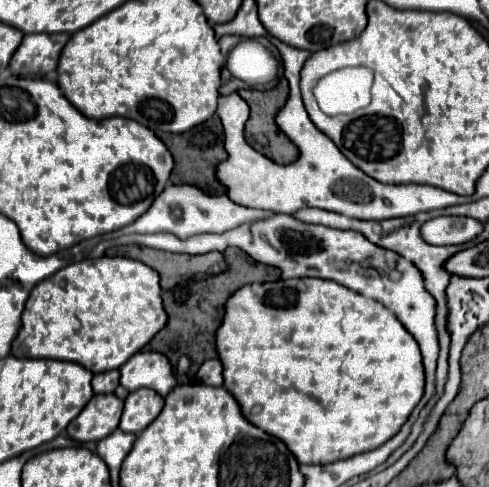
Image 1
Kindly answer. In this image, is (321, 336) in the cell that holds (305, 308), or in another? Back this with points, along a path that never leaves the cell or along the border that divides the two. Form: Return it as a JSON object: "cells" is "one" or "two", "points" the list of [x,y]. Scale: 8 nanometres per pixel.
{"cells":"one","points":[[313,321]]}

